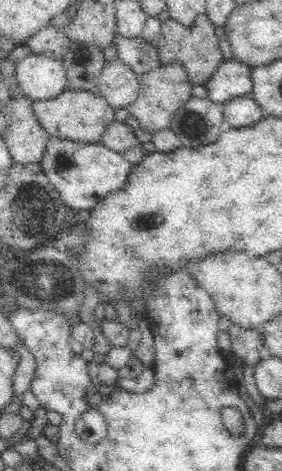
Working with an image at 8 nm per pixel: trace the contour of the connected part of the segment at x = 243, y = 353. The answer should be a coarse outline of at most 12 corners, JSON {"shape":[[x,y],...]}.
{"shape":[[231,322],[231,352],[249,365],[265,344],[261,328]]}

